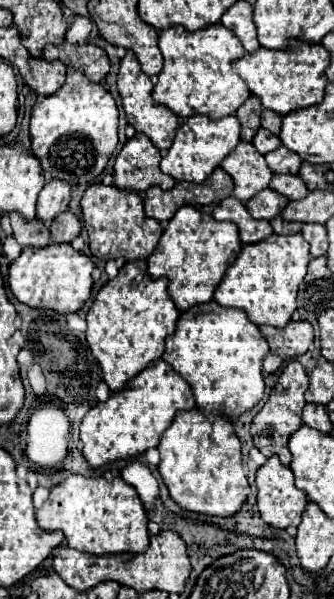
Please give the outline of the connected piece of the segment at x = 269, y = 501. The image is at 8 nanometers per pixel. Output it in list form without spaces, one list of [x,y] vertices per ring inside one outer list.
[[[278,456],[268,458],[266,464],[256,472],[256,486],[258,486],[258,510],[262,520],[268,526],[280,528],[280,530],[286,530],[290,526],[298,528],[298,524],[302,522],[302,512],[306,510],[308,498],[306,494],[302,494],[302,490],[294,486],[292,470],[288,466],[282,466]]]

